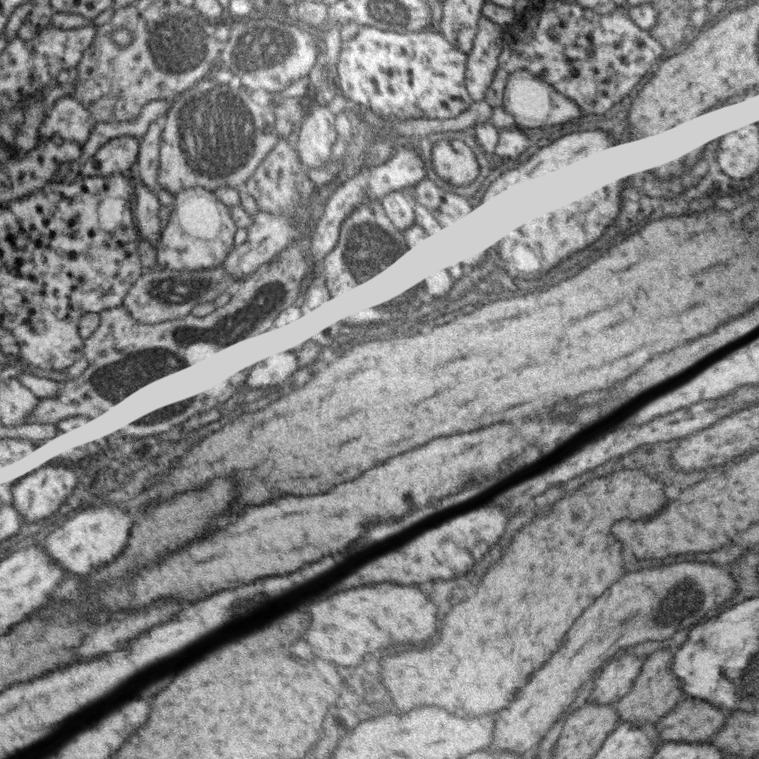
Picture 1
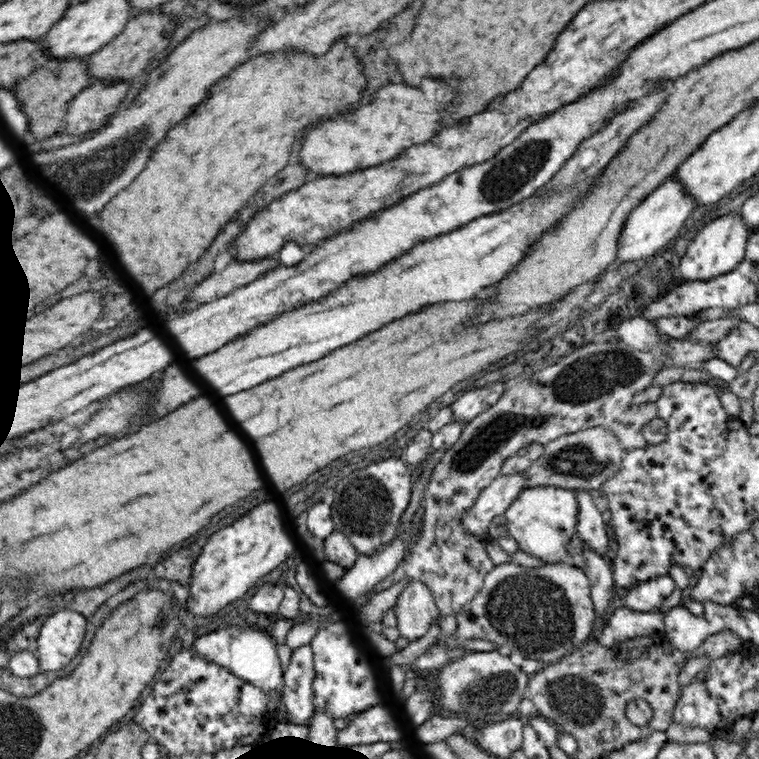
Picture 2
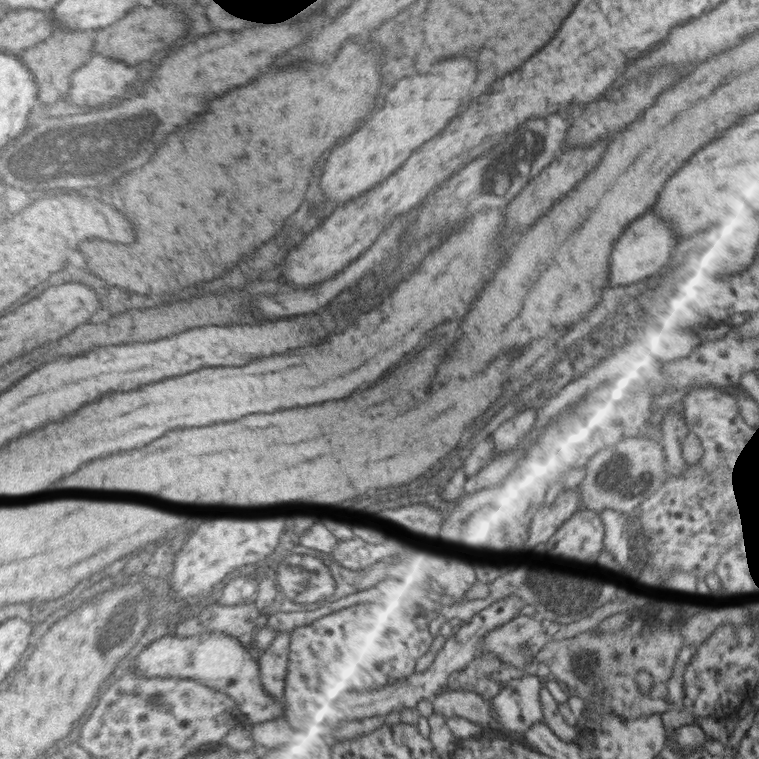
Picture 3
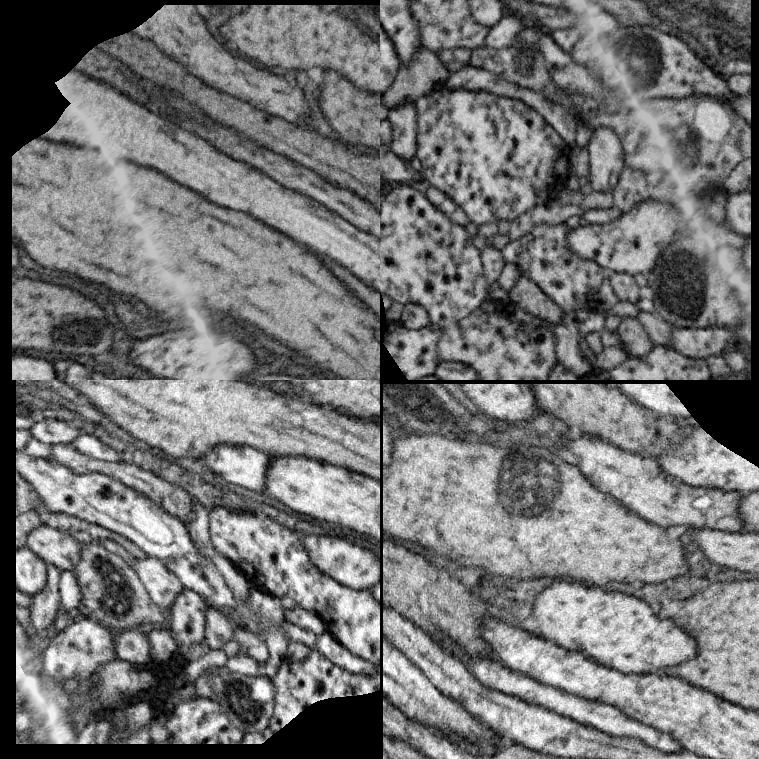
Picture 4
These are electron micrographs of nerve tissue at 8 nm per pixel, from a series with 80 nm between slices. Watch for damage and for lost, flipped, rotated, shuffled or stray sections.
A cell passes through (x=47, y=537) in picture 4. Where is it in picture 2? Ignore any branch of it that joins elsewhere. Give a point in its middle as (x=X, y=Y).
(x=494, y=498)

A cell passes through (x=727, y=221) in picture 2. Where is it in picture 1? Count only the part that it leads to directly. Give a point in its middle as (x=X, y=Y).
(x=35, y=497)

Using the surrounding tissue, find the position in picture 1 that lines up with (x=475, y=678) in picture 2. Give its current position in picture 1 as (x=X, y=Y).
(x=270, y=62)

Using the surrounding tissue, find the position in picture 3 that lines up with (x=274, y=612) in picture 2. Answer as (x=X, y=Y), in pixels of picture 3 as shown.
(x=250, y=610)

